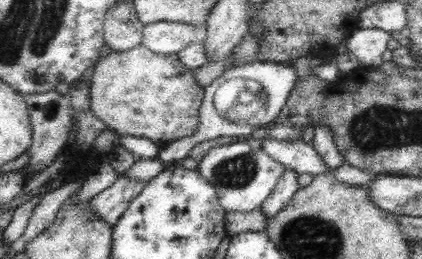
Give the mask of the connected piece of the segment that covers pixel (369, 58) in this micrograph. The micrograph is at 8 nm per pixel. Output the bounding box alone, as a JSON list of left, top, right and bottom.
[344,29,390,69]

